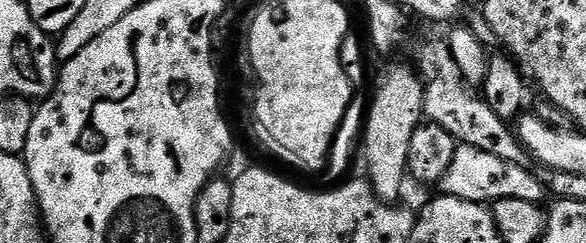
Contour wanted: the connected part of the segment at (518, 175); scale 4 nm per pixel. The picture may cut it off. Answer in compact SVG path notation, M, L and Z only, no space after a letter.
M466 144L458 147L455 162L451 162L451 170L447 170L439 188L446 196L454 196L486 206L491 206L496 200L505 198L519 198L522 202L541 204L543 198L546 199L547 196L545 187L539 182L534 171L515 166L511 162L503 162L503 158L495 158L495 154L486 154L485 151L475 150L475 146Z

